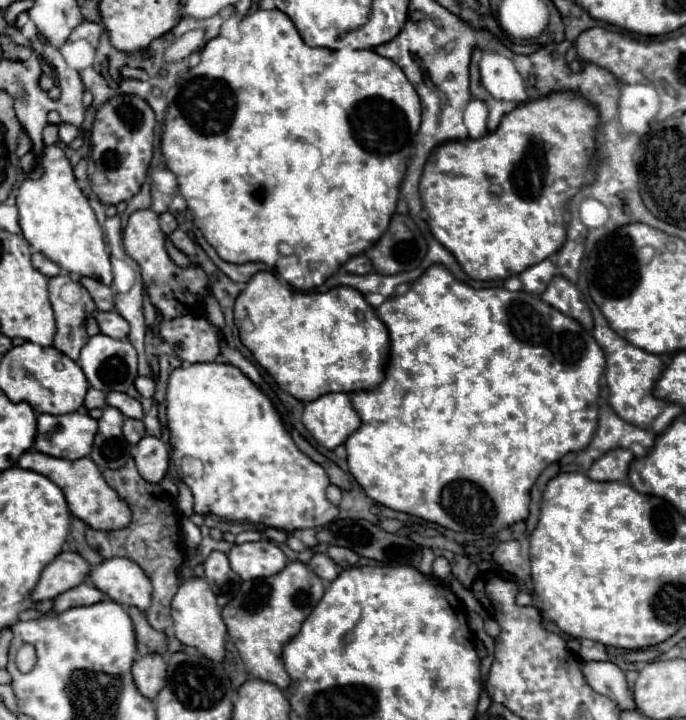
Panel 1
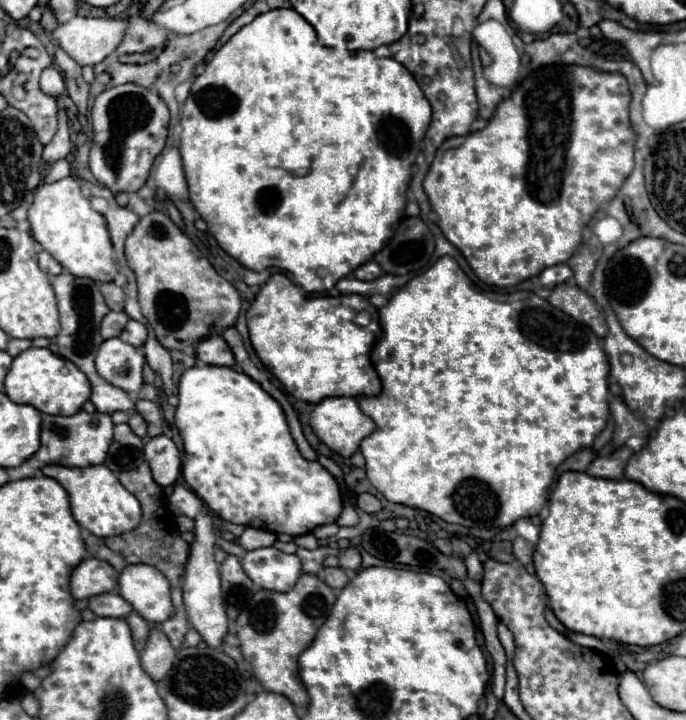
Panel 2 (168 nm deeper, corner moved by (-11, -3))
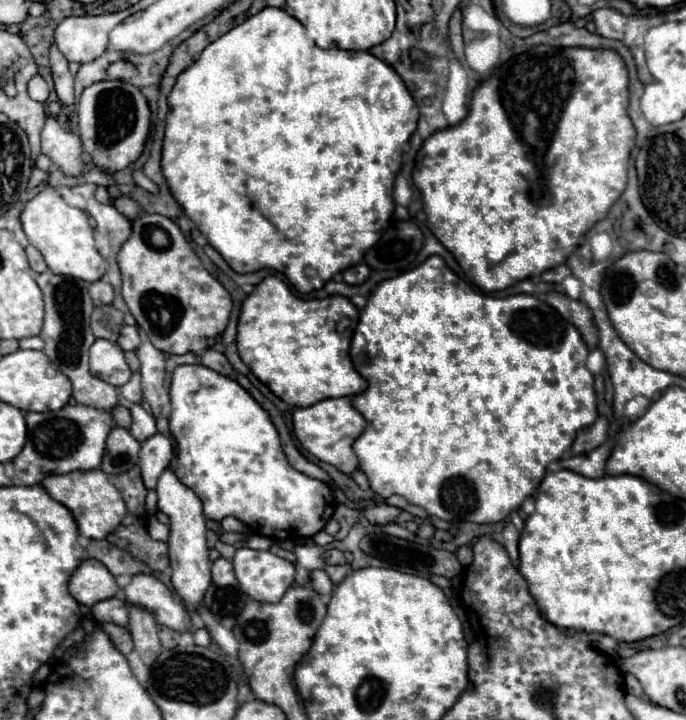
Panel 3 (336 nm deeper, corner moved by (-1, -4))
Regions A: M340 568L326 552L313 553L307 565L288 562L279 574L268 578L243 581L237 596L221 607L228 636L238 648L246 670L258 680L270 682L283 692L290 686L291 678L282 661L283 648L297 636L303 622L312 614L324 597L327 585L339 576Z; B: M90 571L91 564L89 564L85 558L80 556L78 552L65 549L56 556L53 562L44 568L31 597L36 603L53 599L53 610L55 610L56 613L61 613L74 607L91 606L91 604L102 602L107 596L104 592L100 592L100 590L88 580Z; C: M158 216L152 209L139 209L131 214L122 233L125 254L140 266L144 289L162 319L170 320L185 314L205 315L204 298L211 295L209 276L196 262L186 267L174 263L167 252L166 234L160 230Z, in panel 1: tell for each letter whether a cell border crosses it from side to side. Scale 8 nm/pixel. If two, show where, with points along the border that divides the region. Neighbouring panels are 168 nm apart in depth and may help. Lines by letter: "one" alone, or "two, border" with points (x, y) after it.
A: two, border (306, 565), (317, 575), (327, 584)
B: two, border (87, 580), (63, 591), (53, 599)
C: one

